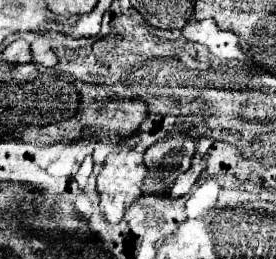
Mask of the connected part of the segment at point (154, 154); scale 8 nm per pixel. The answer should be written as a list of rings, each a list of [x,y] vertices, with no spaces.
[[[174,128],[168,138],[144,152],[148,176],[144,178],[142,194],[166,194],[172,188],[170,184],[190,168],[196,140],[186,132],[186,128]]]

